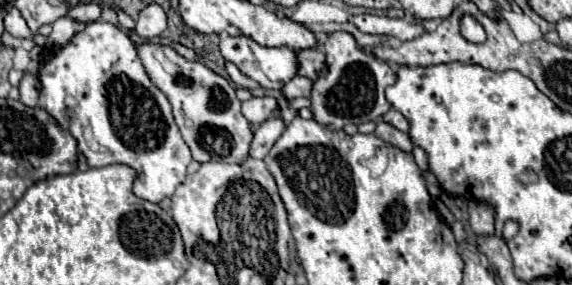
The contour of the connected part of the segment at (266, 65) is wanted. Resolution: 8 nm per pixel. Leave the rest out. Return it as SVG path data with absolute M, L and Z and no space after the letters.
M219 35L219 51L225 61L235 63L241 73L255 79L263 89L281 89L293 75L297 75L297 57L289 47L263 47L247 35Z

